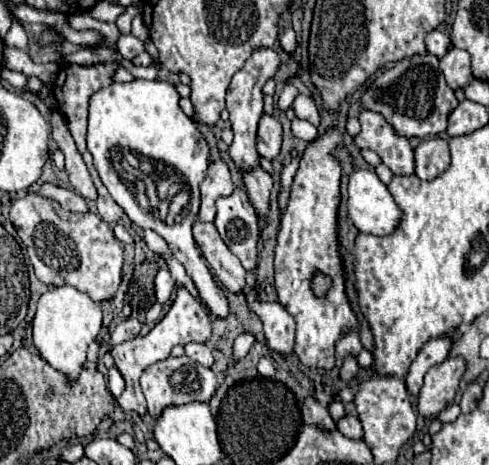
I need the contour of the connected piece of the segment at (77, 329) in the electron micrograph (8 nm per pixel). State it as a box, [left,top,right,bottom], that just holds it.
[31,285,103,379]

